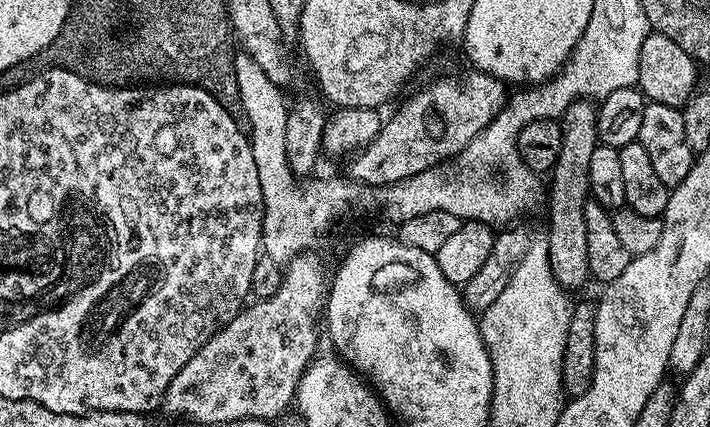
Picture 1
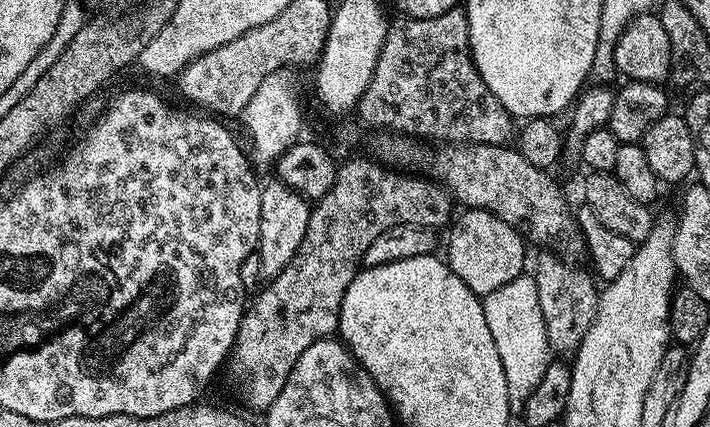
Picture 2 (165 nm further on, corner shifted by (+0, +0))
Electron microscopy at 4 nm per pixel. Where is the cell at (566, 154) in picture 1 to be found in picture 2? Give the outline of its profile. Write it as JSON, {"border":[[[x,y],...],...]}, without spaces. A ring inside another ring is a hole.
{"border":[[[551,255],[542,257],[534,269],[538,302],[542,305],[542,318],[546,322],[549,349],[556,354],[572,354],[582,342],[586,330],[590,330],[590,322],[594,322],[598,288],[592,285],[593,277],[587,271],[579,272],[568,265],[571,263],[567,259]]]}

